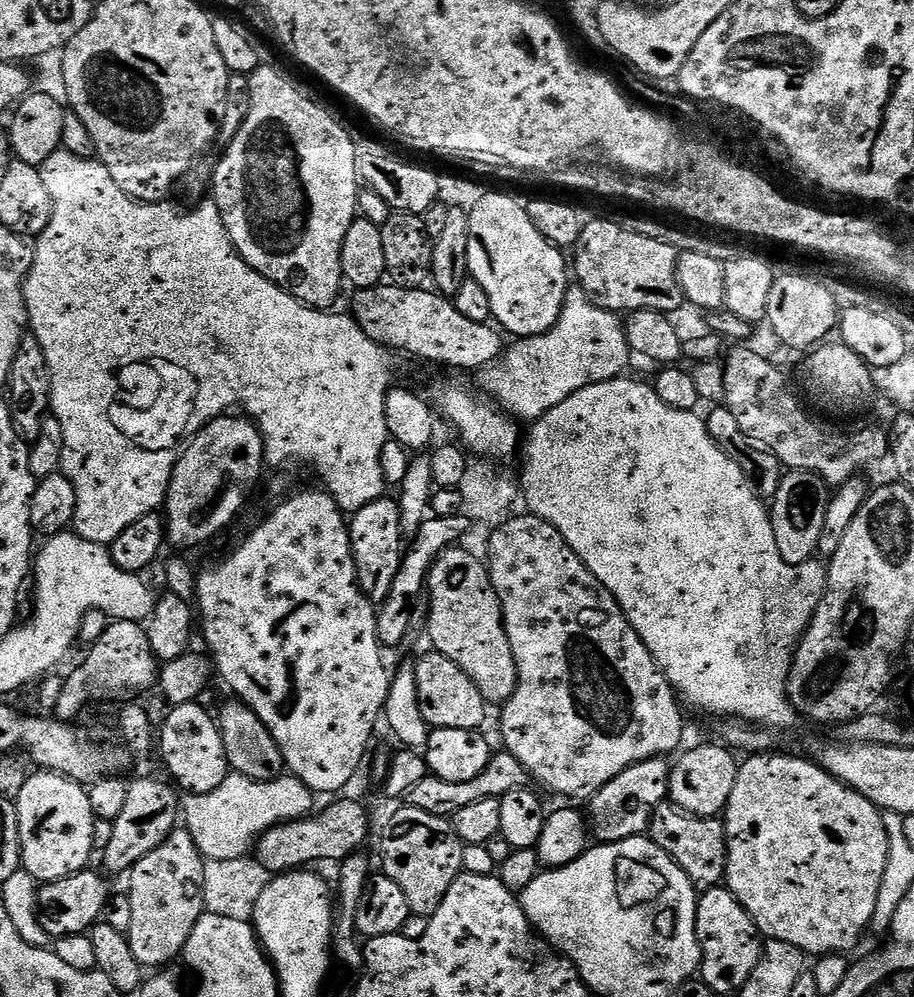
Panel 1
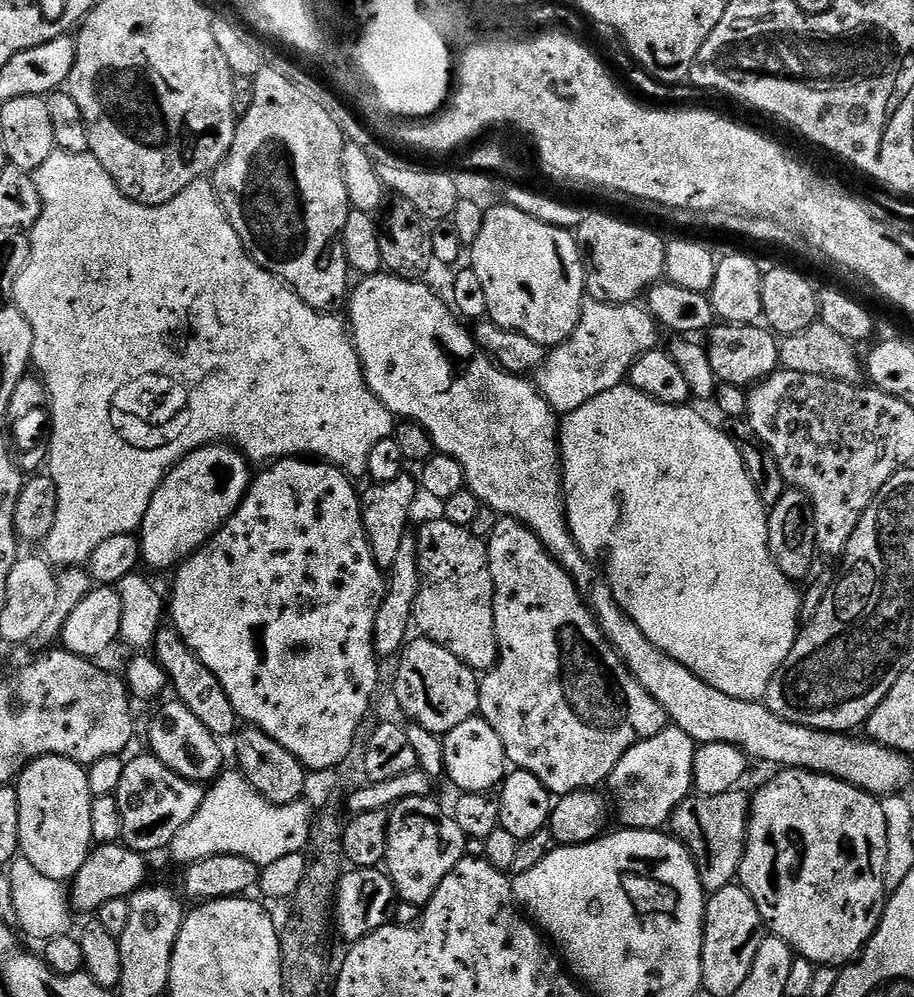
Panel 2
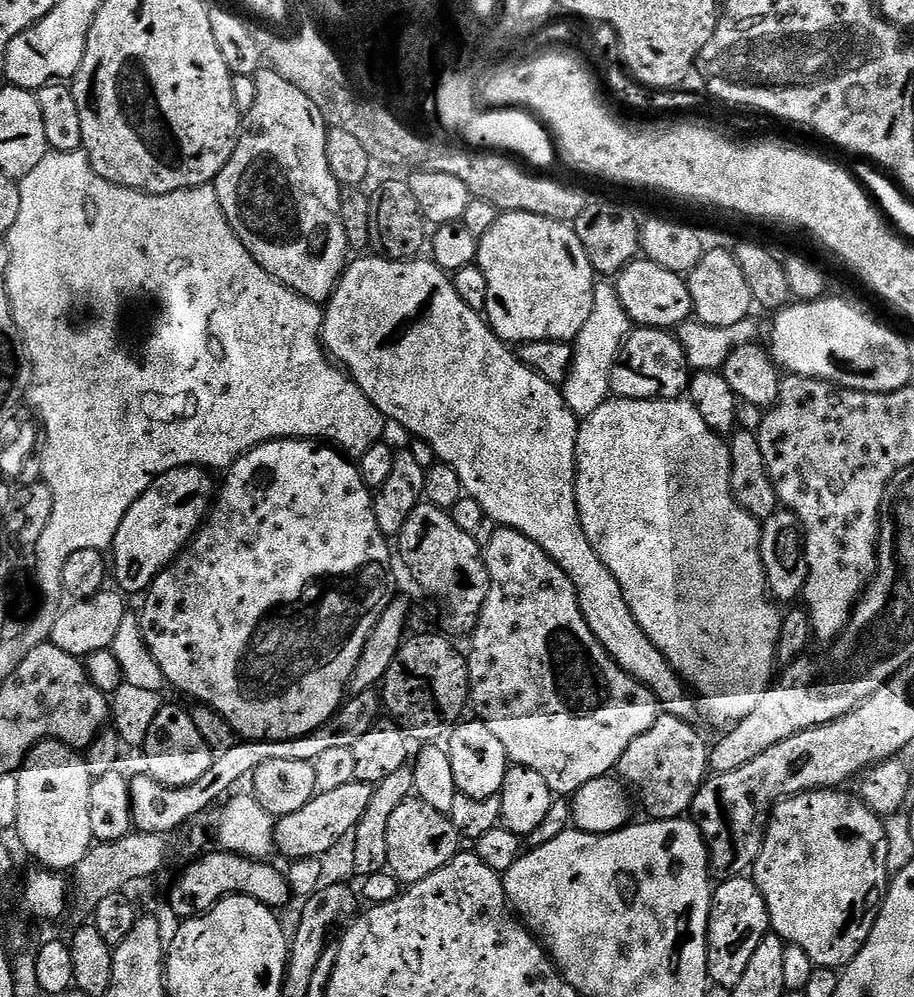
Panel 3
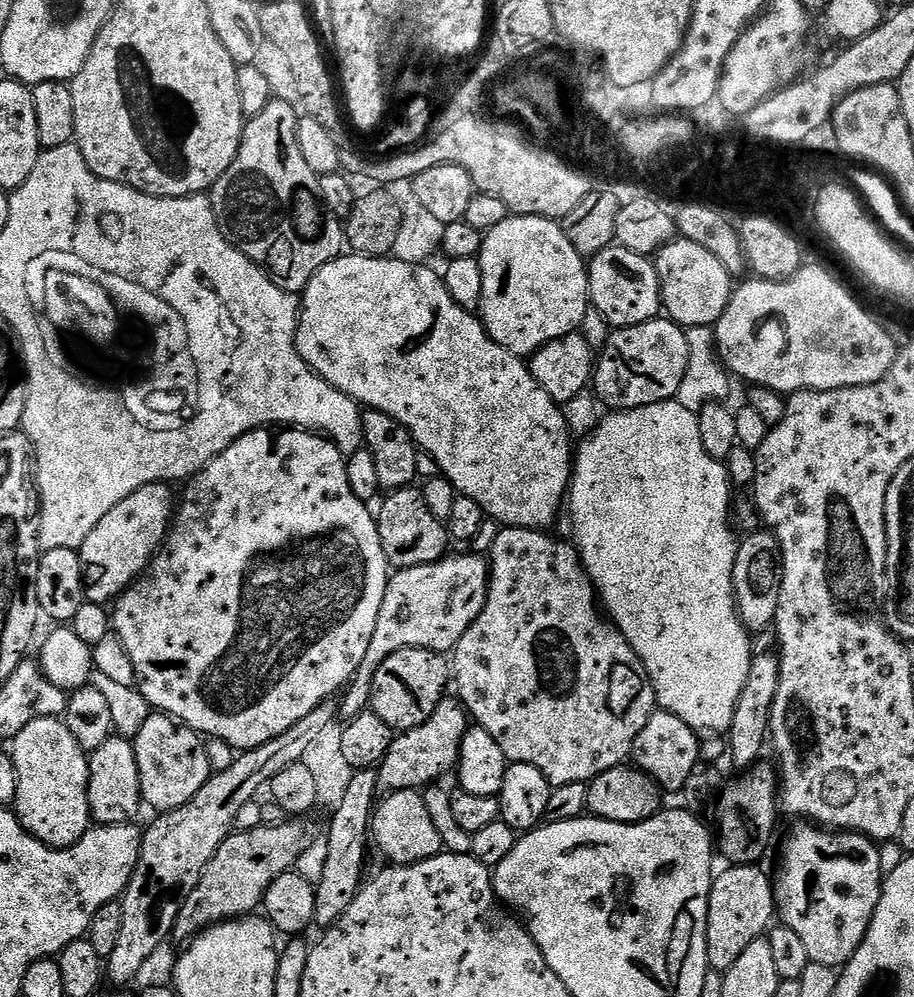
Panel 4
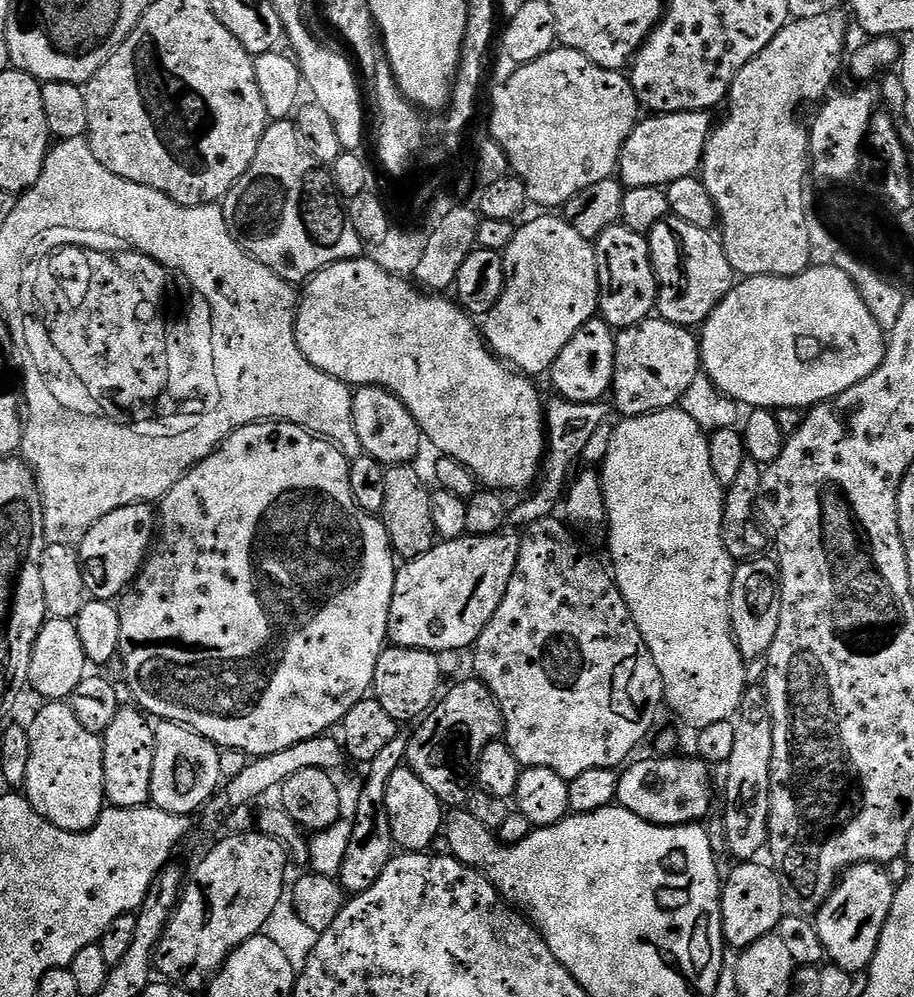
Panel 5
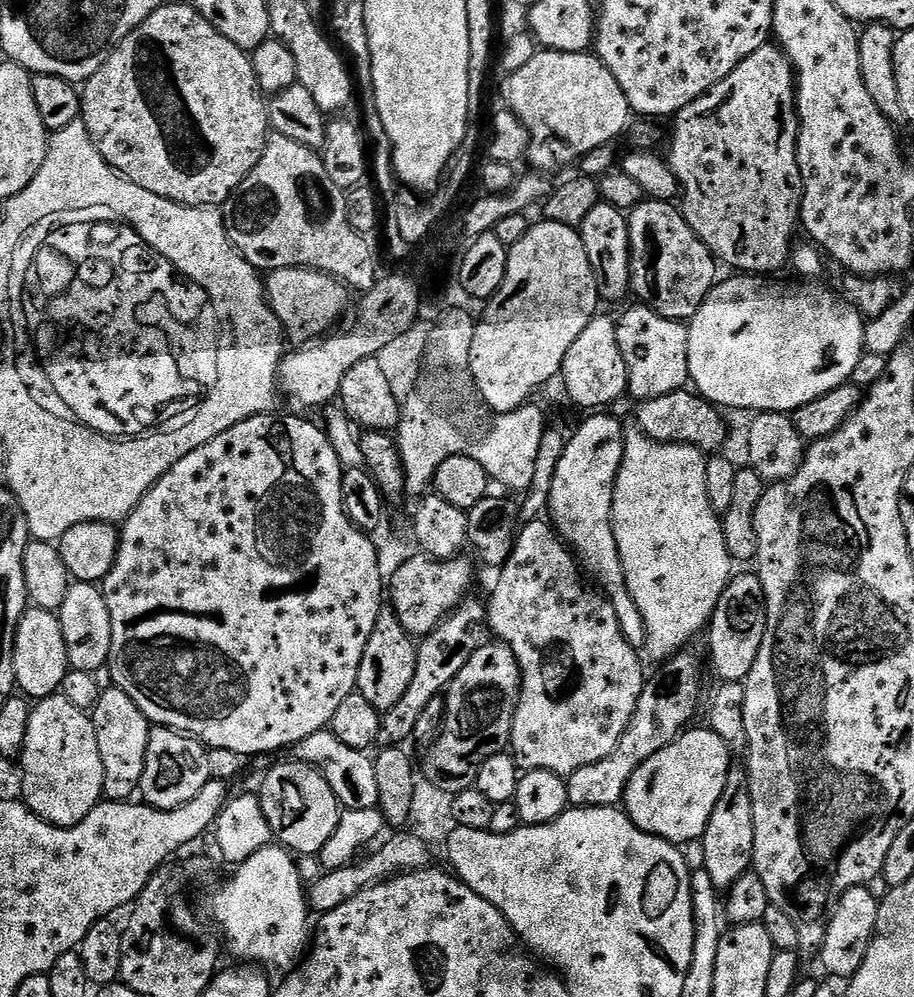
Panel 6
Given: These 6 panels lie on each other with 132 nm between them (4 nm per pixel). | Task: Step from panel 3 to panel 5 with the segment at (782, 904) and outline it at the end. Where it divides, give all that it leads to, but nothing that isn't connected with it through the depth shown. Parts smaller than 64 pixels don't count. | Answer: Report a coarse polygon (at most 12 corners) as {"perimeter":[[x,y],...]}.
{"perimeter":[[853,864],[814,916],[825,957],[867,969],[894,884]]}

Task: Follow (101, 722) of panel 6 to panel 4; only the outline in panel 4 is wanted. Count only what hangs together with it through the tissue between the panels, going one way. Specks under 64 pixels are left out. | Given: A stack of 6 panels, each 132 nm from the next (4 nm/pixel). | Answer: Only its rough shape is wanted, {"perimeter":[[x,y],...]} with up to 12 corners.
{"perimeter":[[113,734],[88,762],[101,824],[133,823],[142,786],[131,739]]}

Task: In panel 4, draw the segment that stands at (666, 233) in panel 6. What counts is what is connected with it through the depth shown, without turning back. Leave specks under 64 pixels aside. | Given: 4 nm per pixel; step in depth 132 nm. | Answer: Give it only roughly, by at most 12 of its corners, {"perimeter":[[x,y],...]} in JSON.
{"perimeter":[[676,238],[654,256],[667,319],[715,326],[734,277]]}

